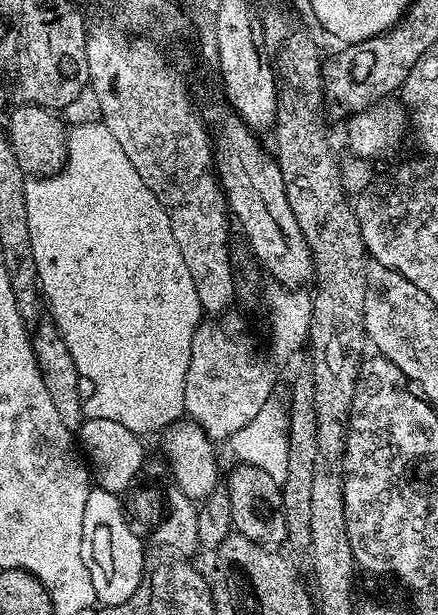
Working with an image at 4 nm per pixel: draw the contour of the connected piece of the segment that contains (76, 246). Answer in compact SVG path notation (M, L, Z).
M98 119L87 120L84 124L75 124L66 129L67 162L66 167L60 169L54 176L31 178L27 181L25 202L29 214L29 242L33 242L33 258L37 262L39 286L45 297L45 304L51 307L50 319L60 335L63 336L65 346L77 366L80 377L87 380L95 389L86 393L83 401L84 417L109 418L126 429L138 434L145 432L162 433L168 425L174 424L185 412L185 374L189 370L191 357L191 343L193 334L199 329L205 313L201 302L197 298L197 286L193 282L193 274L189 274L189 266L185 266L185 258L181 258L181 246L177 246L177 238L173 238L173 230L169 222L169 214L161 206L161 202L145 186L141 174L133 162L129 162L125 150L113 138L109 126L105 126Z

